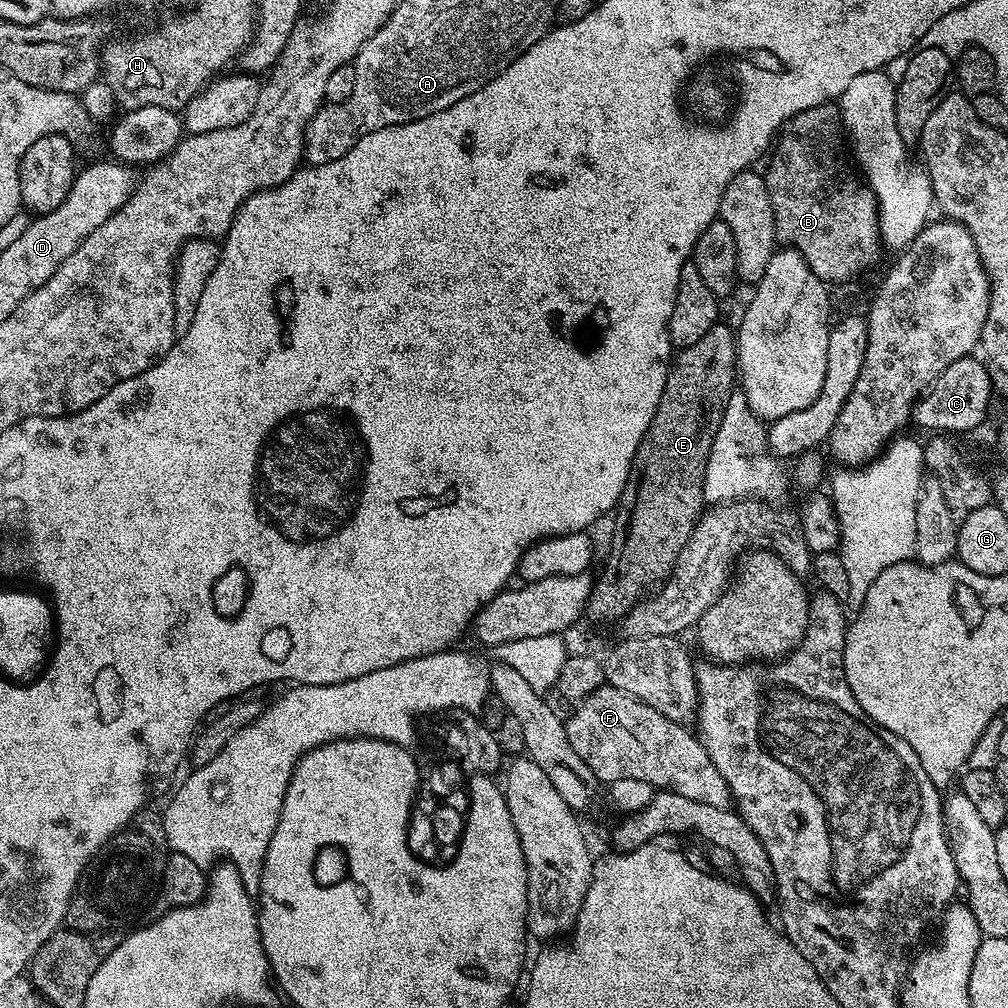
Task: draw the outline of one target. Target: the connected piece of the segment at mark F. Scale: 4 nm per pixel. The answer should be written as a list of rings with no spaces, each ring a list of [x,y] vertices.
[[[611,686],[594,690],[567,717],[566,727],[570,746],[590,766],[597,781],[638,778],[638,782],[650,782],[657,790],[670,790],[706,806],[726,808],[733,803],[726,778],[718,774],[718,766],[714,766],[699,735],[687,732],[685,725],[676,724],[658,714],[654,706],[646,706],[622,690]]]

